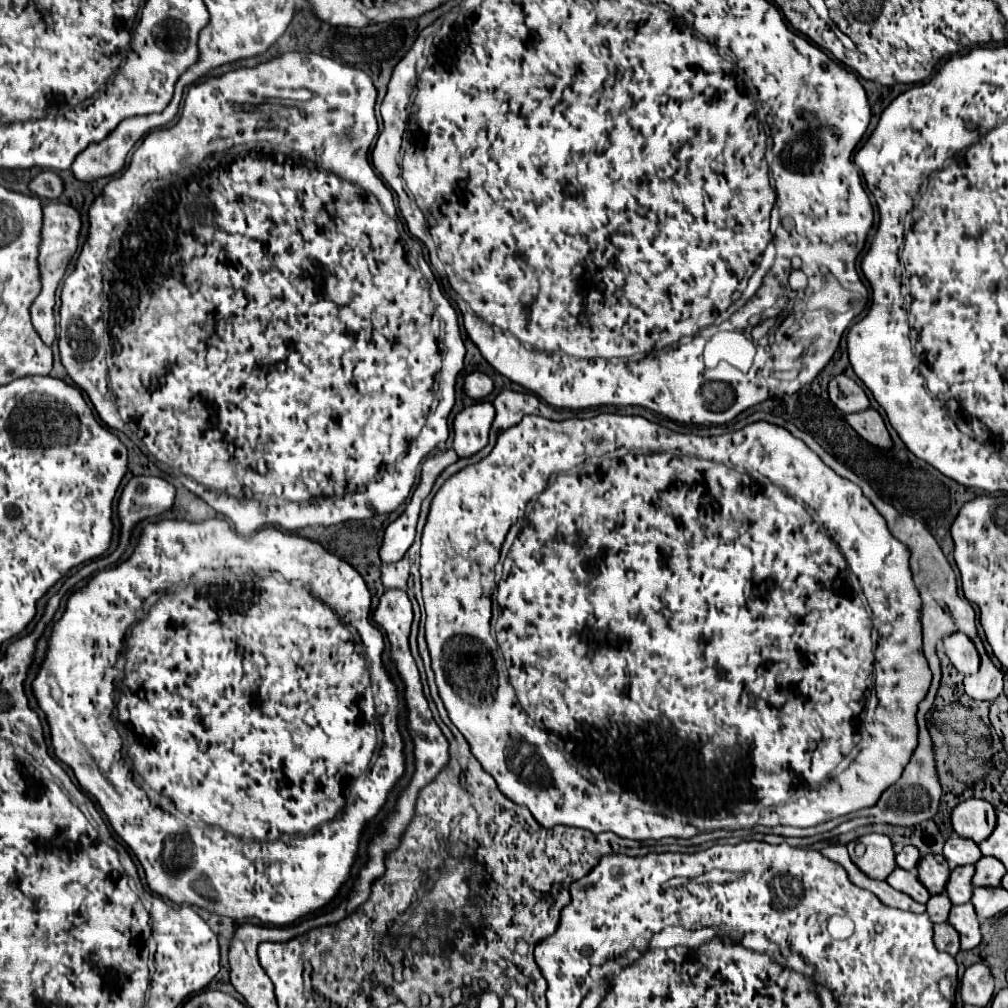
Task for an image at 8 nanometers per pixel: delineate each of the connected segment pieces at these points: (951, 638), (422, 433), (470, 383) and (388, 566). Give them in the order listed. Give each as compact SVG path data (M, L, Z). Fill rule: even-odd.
M955 631L943 639L945 655L951 659L955 669L963 675L973 675L979 671L979 653L973 647L973 641L961 633Z
M289 51L289 53L283 53L283 55L279 55L267 63L261 63L257 67L235 69L235 71L229 71L221 77L211 77L203 83L189 87L189 93L185 97L185 105L183 105L183 113L181 113L179 121L173 127L163 127L163 129L155 129L155 131L147 133L141 147L133 153L131 163L125 169L125 173L121 177L111 179L105 185L105 189L93 199L93 203L89 207L89 231L87 231L85 243L83 243L81 253L77 257L75 271L65 279L63 289L61 289L61 309L59 309L61 321L59 321L59 337L57 339L59 339L61 363L67 371L67 375L73 379L75 385L83 387L83 391L89 395L97 415L101 417L101 421L105 425L125 433L139 449L145 451L145 455L149 459L157 461L155 465L161 471L169 473L171 477L177 477L191 493L195 493L197 497L207 501L207 505L213 507L217 513L221 513L223 517L233 521L235 529L241 535L251 535L251 533L255 533L263 527L269 527L269 525L271 527L279 525L279 529L285 529L285 531L299 531L299 529L313 527L313 525L329 527L329 525L337 525L337 523L351 521L351 519L369 519L373 515L391 513L407 499L407 495L415 483L417 467L423 461L423 457L427 457L427 453L433 451L435 447L443 445L449 437L447 417L449 417L453 403L455 403L455 377L463 369L465 345L463 345L463 339L459 333L456 310L451 307L450 302L442 293L437 278L434 273L431 273L429 265L423 259L423 253L417 251L419 247L405 247L405 229L401 223L401 233L399 233L400 221L393 193L384 181L377 177L371 163L367 161L369 147L378 136L378 122L375 119L375 109L373 109L375 99L377 99L377 91L369 79L369 75L363 73L361 69L345 67L345 65L341 65L333 59L327 59L323 55L317 55L317 53L297 53L297 51ZM345 175L353 175L353 179L349 179L349 183L347 183L347 181L343 181Z
M473 371L473 373L469 373L469 375L465 377L463 389L465 389L465 393L467 393L471 399L475 399L475 401L487 399L487 397L491 395L491 391L493 391L493 381L491 381L485 373Z
M401 559L399 563L383 563L381 565L381 583L385 589L403 589L407 591L407 579L409 579L411 563L407 559Z

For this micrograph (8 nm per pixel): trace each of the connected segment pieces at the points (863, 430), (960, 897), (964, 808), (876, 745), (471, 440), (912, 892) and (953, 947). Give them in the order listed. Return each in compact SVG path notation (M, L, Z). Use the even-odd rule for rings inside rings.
M873 407L859 411L859 413L849 413L849 415L845 415L845 421L871 445L881 447L881 449L891 447L889 431L887 431L881 415Z
M965 865L965 867L953 867L951 875L949 875L949 881L947 881L947 895L949 895L949 901L953 905L961 905L961 903L967 903L971 899L971 893L973 893L973 885L971 885L971 877L975 873L975 867L973 865Z
M967 799L953 809L951 825L957 835L981 843L993 833L995 827L993 805L983 799Z
M603 413L593 419L551 421L539 415L527 415L521 423L497 437L493 451L485 459L457 471L437 491L423 527L419 571L427 611L427 645L439 695L449 719L463 733L481 767L497 781L501 793L513 803L525 805L543 827L571 825L595 835L611 831L635 841L663 837L689 839L705 831L733 831L753 825L813 827L851 811L873 807L881 793L901 777L913 749L917 747L915 713L931 685L931 671L921 651L921 597L911 577L909 551L889 533L885 519L863 495L861 487L837 477L837 473L829 469L801 439L767 421L757 421L719 437L697 437L673 433L645 417ZM553 475L557 475L557 479L549 487ZM529 503L529 517L520 533L522 522L517 519L525 517ZM853 573L857 575L867 599L867 611L861 601L859 585L853 581ZM500 579L497 602L494 600L496 604L493 604L491 595L495 591L495 580L498 583ZM496 620L497 639L493 639L489 627L493 631ZM871 627L878 633L875 657L869 639ZM805 635L813 635L809 643L815 641L815 645L811 643L811 647L805 647ZM821 647L825 647L821 655L827 655L821 657L823 663L819 663L817 657L817 649ZM833 715L841 721L857 721L861 715L865 715L865 719L857 723L841 723L833 719ZM807 719L833 719L833 723L829 731L807 735Z
M481 401L465 407L453 419L453 449L459 457L469 457L487 445L489 429L495 419L495 407L491 401Z
M895 867L895 871L885 879L893 889L909 895L911 899L915 899L917 903L927 903L927 899L931 897L929 891L925 891L925 887L919 883L917 879L917 871L903 871L899 867Z
M941 923L941 925L933 927L933 943L939 951L945 951L949 955L957 955L957 951L959 951L957 931L949 923Z

